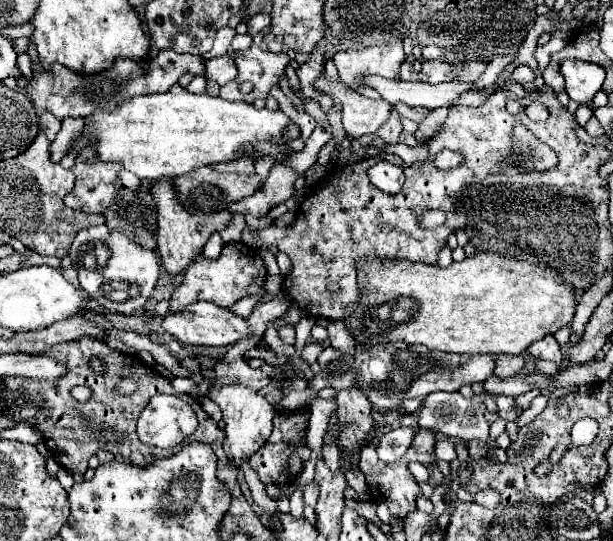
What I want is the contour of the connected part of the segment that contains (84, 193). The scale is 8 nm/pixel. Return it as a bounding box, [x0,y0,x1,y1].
[64,148,122,214]

